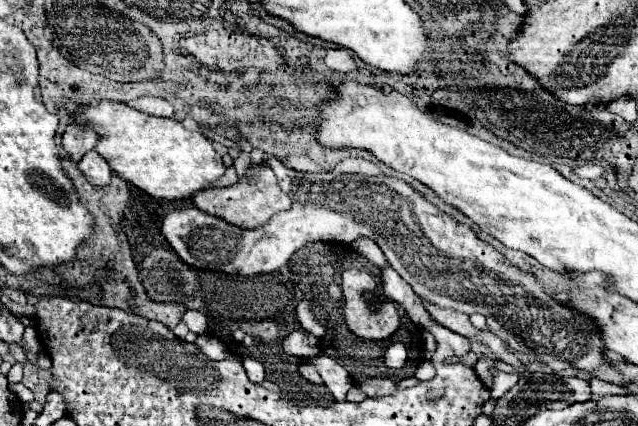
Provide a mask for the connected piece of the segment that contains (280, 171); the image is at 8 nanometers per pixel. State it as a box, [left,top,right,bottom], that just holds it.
[161,157,621,383]

